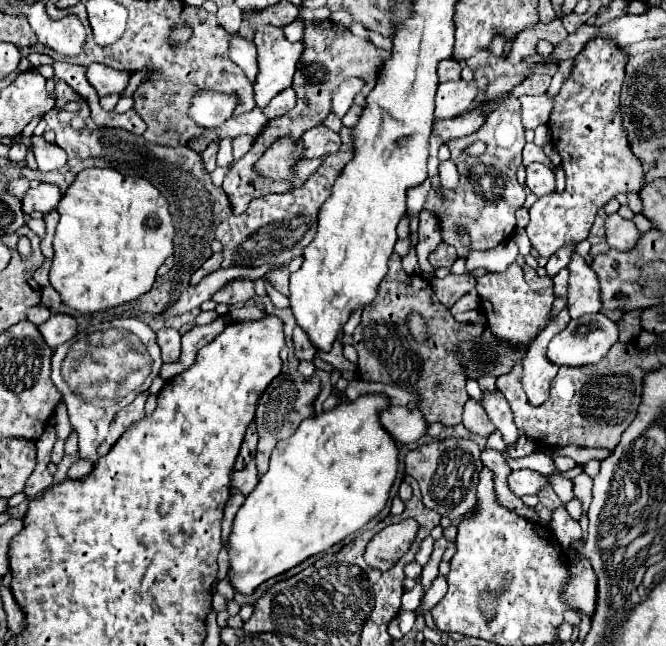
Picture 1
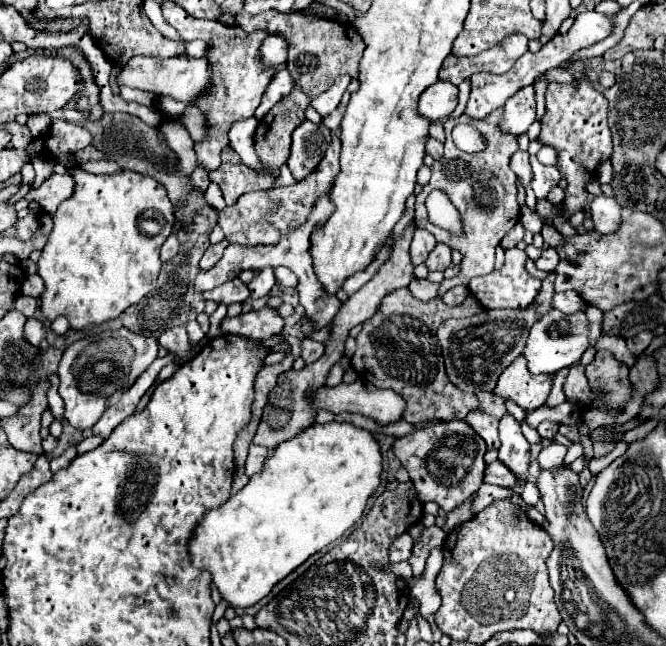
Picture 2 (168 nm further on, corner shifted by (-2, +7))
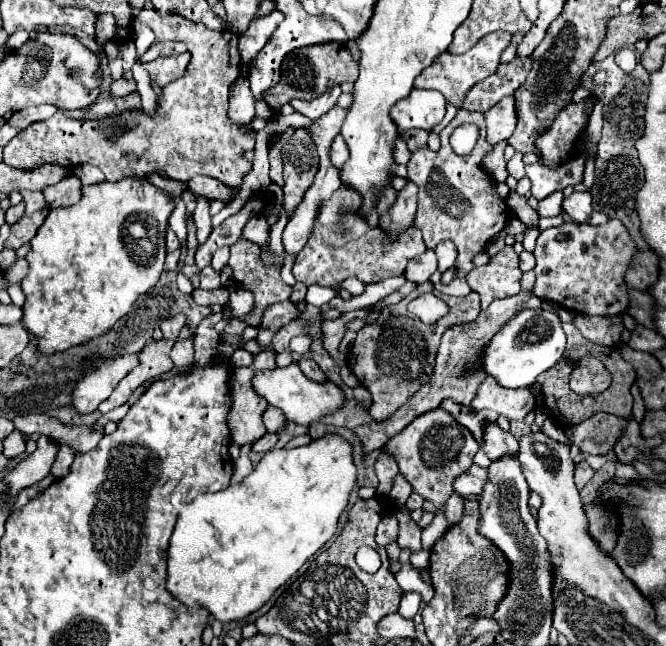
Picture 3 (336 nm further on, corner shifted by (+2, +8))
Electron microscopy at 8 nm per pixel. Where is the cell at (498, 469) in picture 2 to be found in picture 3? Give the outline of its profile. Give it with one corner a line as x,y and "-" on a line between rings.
473,464
467,472
463,472
463,476
455,480
455,492
465,498
479,496
485,488
485,482
487,482
487,468

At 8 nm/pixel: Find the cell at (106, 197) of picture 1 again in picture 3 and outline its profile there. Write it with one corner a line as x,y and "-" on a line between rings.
125,178
119,182
83,186
81,192
83,196
77,204
51,208
43,226
37,230
37,236
31,240
29,254
25,256
29,262
29,274
21,282
27,296
23,324
35,334
37,346
43,354
67,350
107,332
121,316
125,316
125,312
129,312
139,294
157,284
163,272
167,218
175,204
161,188
145,178

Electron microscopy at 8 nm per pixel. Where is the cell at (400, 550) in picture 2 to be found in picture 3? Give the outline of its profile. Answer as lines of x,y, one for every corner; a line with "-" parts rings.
391,514
391,516
385,516
385,520
379,524
375,540
377,540
377,544
379,544
381,548
385,548
387,544
397,542
397,534
399,534
399,522
397,522
397,518

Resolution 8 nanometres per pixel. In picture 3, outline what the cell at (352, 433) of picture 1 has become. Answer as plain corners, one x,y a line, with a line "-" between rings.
325,434
311,444
291,450
269,450
241,484
221,492
201,494
183,506
167,550
169,592
187,606
205,606
221,622
249,616
337,532
339,516
349,506
349,494
355,484
357,466
353,462
353,446
339,434

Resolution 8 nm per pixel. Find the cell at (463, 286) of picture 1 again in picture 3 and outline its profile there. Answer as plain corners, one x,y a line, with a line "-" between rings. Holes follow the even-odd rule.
459,110
457,116
449,122
449,126
439,134
441,148
437,152
425,148
417,150
407,164
411,182
419,186
419,208
415,216
415,226
423,232
423,240
427,248
437,248
439,242
451,240
457,246
457,272
455,278
465,278
473,268
473,258
481,254
489,240
493,240
507,224
509,210
505,200
497,194
497,182
483,170
483,158
495,148
485,138
485,116
481,112
-
461,124
475,124
481,130
479,142
469,156
459,156
449,146
451,132

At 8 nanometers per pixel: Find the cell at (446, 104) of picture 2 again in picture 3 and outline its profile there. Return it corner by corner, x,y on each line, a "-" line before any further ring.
415,88
405,100
399,100
393,106
393,120
397,120
397,128
401,132
409,128
433,130
445,116
447,100
441,92

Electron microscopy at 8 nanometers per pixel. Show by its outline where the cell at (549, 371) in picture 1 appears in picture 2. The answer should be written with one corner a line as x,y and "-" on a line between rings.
517,357
497,379
495,395
517,403
523,411
535,411
545,405
551,391
547,375
531,375
525,367
525,359

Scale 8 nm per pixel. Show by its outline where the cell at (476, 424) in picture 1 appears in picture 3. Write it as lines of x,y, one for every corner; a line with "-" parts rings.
485,422
481,424
483,428
483,442
481,450
487,454
489,460
499,460
501,456
515,454
519,450
519,442
511,432
505,432
499,428
497,422

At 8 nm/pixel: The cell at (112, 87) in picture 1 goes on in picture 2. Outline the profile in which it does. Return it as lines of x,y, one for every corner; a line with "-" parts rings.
179,55
171,59
155,59
155,57
133,57
129,63
121,67
121,73
117,77
119,85
129,85
135,89
151,91
155,95
171,95
173,99
191,105
195,97
199,97
209,87
209,63
205,57
189,57

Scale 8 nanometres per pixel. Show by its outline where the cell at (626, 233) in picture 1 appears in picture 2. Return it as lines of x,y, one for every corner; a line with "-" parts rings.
605,195
593,197
589,201
589,205
587,205
587,211
591,213
595,229
599,233
613,233
619,227
621,207
619,207
619,203
615,199
605,197

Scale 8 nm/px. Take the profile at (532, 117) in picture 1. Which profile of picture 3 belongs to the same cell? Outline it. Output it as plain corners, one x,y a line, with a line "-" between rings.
505,96
489,112
485,112
485,122
487,122
487,140
491,144
507,140
517,126
515,96

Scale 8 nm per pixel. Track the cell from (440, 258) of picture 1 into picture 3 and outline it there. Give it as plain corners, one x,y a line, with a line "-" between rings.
435,250
423,252
421,256
413,258
413,260
407,264
407,268
405,268
407,280
417,282
417,284
427,282
433,272
437,272
437,256
435,256

